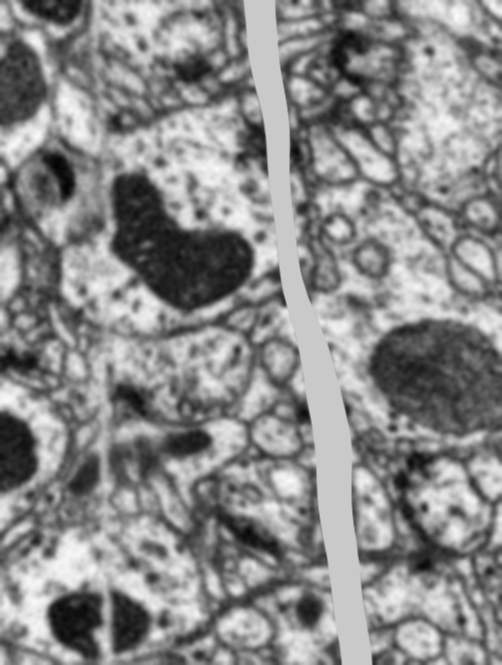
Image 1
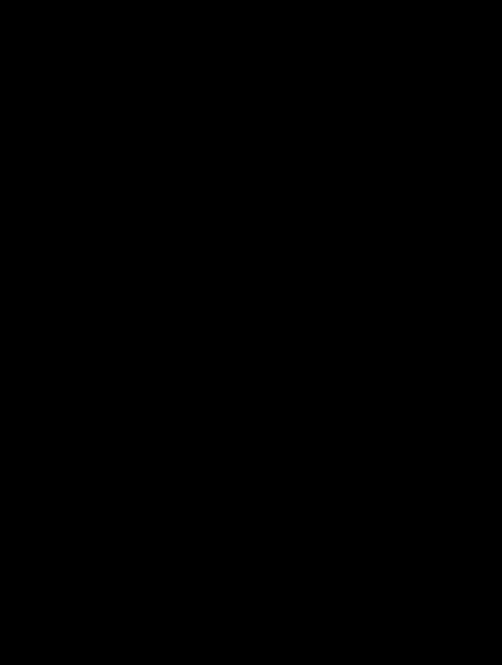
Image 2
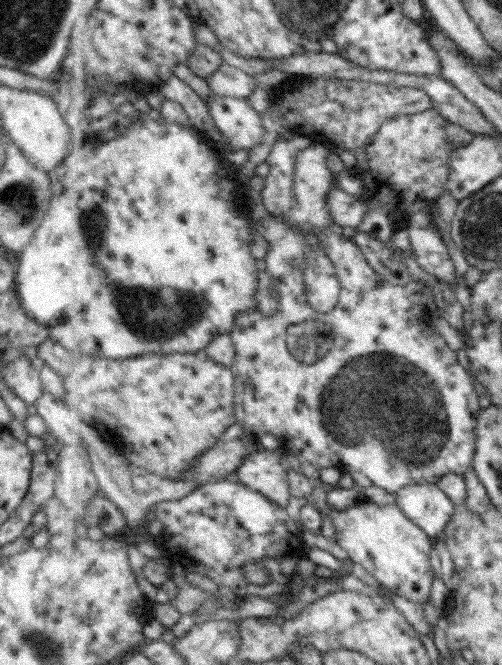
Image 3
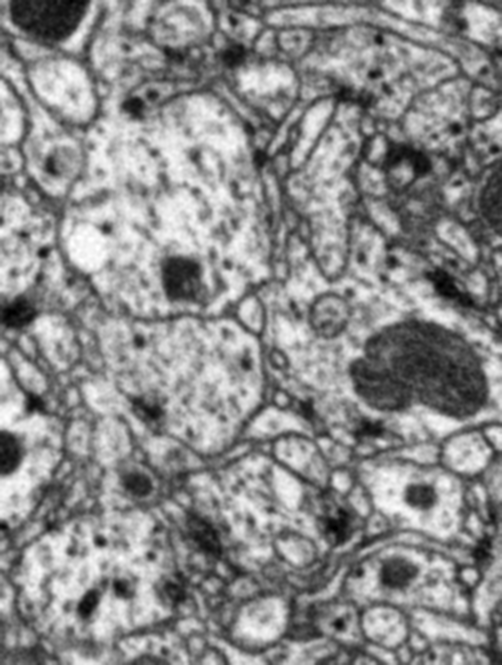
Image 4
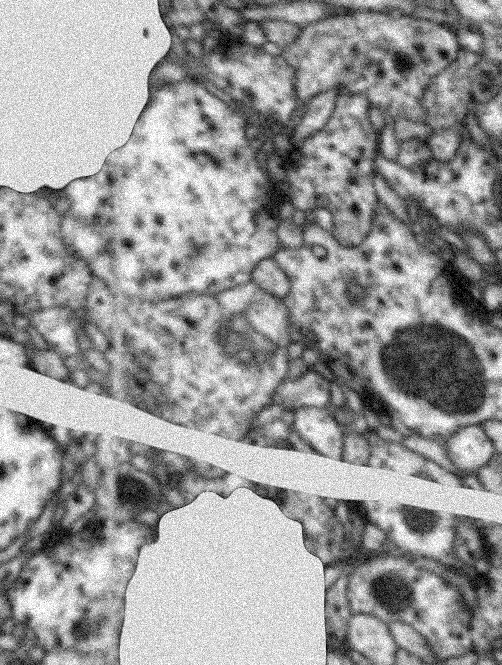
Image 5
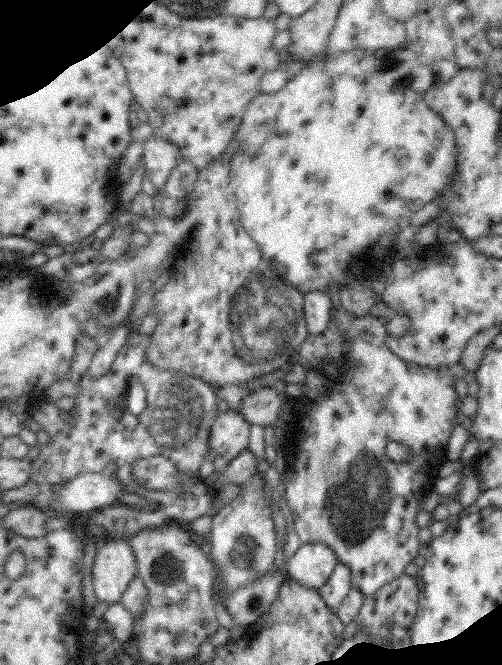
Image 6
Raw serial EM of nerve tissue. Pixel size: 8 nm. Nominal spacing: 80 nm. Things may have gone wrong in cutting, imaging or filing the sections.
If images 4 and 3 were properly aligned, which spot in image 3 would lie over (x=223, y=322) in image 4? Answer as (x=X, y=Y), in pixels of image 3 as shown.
(x=189, y=353)

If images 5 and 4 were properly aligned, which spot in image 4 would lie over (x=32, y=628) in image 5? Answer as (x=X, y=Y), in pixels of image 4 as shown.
(x=38, y=607)

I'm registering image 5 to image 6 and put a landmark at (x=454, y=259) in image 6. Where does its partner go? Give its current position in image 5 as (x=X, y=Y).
(x=302, y=150)

